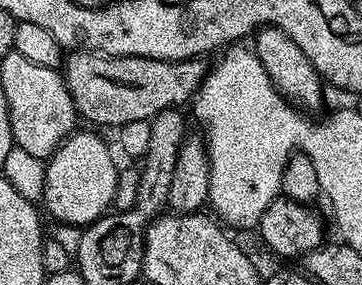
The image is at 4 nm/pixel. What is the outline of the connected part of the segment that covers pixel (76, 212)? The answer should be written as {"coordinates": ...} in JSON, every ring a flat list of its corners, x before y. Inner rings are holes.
{"coordinates":[[73,131,52,153,45,167,42,204,61,225,87,226,113,207,121,173,112,161,112,152,100,136,92,132]]}

